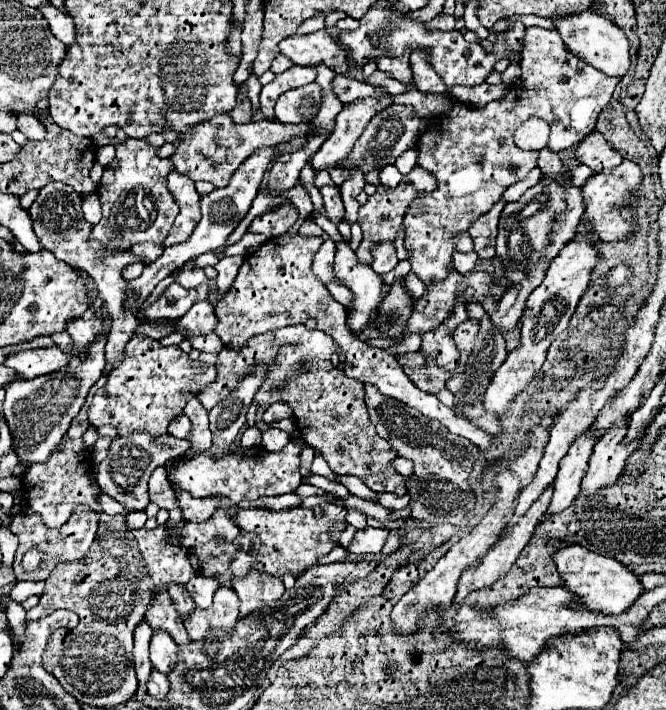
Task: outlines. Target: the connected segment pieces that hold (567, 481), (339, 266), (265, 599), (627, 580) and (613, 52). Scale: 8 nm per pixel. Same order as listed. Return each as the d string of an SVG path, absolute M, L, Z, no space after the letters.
M583 430L571 444L569 452L559 464L559 474L555 478L555 490L553 498L547 510L549 514L563 512L581 492L581 480L589 468L589 458L593 454L593 446L597 444L597 432Z
M339 242L335 254L335 278L353 292L353 302L347 308L347 324L353 334L361 334L367 328L371 314L381 302L381 276L373 272L369 264L361 264L347 242Z
M251 568L245 578L233 578L233 590L241 600L241 618L261 606L273 606L281 596L281 582L257 568Z
M579 544L565 546L565 548L557 550L551 556L551 560L563 580L563 586L587 610L603 612L603 614L621 614L623 610L627 610L635 602L635 598L639 598L643 594L643 586L641 586L639 578L629 568L625 568L621 562L617 562L609 556L595 554Z
M583 10L571 16L553 18L553 24L555 30L561 34L565 48L579 60L591 64L607 76L625 76L625 70L629 70L629 40L625 32L611 20L595 14L593 10Z

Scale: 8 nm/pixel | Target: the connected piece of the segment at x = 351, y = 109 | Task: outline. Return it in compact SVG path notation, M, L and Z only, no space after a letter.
M371 96L345 104L341 114L337 116L333 134L321 144L319 152L311 158L311 166L315 170L335 166L341 158L345 158L345 154L349 154L349 150L353 148L353 144L369 124L369 120L391 104L393 104L391 96L377 96L377 98Z

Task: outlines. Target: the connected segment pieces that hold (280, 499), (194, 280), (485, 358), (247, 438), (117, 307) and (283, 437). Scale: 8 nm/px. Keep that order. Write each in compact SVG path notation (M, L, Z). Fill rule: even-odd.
M281 494L275 498L259 498L259 500L243 500L237 506L239 508L263 508L263 510L293 510L303 504L303 498L297 494Z
M193 258L175 274L175 282L181 284L183 288L193 288L193 286L199 286L203 282L209 282L209 278L205 276L203 268L195 266L195 258Z
M485 314L483 320L481 320L481 328L479 328L475 346L473 346L473 354L471 354L471 358L465 364L465 376L467 376L465 384L455 394L455 408L453 408L453 412L457 412L457 416L467 418L469 422L473 422L475 426L479 426L485 432L493 430L493 434L497 434L497 430L499 430L499 420L497 420L497 416L493 412L489 412L489 410L483 408L483 394L485 394L489 382L493 380L495 370L505 362L505 358L507 358L507 350L503 348L503 334L491 322L490 316Z
M253 426L245 428L245 432L241 434L241 446L245 448L253 448L253 446L259 446L261 444L261 432Z
M51 182L45 188L41 188L37 194L37 200L29 208L29 216L33 220L33 230L37 234L37 240L45 250L53 252L59 260L67 262L69 266L87 272L95 280L95 284L99 288L99 296L107 308L107 312L111 314L111 326L119 326L127 316L133 316L137 312L137 310L123 310L123 302L125 302L125 294L127 294L127 290L125 290L127 282L123 280L121 270L133 262L141 262L145 266L149 262L143 256L131 254L129 250L127 252L115 250L111 254L105 246L101 246L101 242L97 242L97 240L91 242L89 240L91 224L87 224L87 220L83 218L81 198L79 198L79 194L73 192L71 186L65 186L61 182Z
M271 426L269 430L263 432L263 446L267 450L271 450L271 452L283 450L287 442L289 442L289 434L283 432L283 430L279 430L279 428L275 428L275 426Z

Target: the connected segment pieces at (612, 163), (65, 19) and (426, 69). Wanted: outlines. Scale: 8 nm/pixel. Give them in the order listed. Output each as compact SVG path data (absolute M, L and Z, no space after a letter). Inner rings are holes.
M593 132L589 138L583 138L579 146L575 148L575 160L579 164L589 166L593 172L605 172L613 170L621 164L621 156L615 154L617 150L611 150L611 146L601 138L601 134Z
M51 2L41 4L39 10L41 10L41 14L45 16L45 20L49 22L51 32L53 32L53 34L55 34L55 36L65 44L65 46L69 46L69 42L73 42L73 38L75 38L73 18L69 18L65 12L57 10Z
M413 50L411 52L411 70L417 90L429 90L435 94L449 94L449 88L441 82L437 72L429 62L429 50Z

